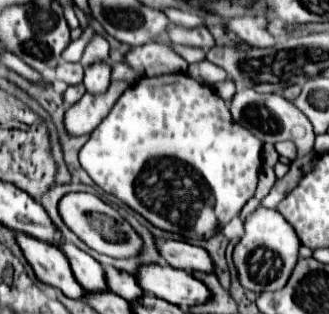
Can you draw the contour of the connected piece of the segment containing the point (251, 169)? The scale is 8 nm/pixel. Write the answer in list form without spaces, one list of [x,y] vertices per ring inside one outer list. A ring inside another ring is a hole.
[[[172,73],[144,77],[134,87],[128,87],[110,115],[80,149],[80,165],[100,189],[118,197],[154,227],[194,239],[194,227],[204,209],[210,209],[218,227],[222,227],[236,217],[254,195],[262,169],[262,145],[264,143],[256,135],[232,119],[228,105],[208,85],[202,85],[184,73]]]

